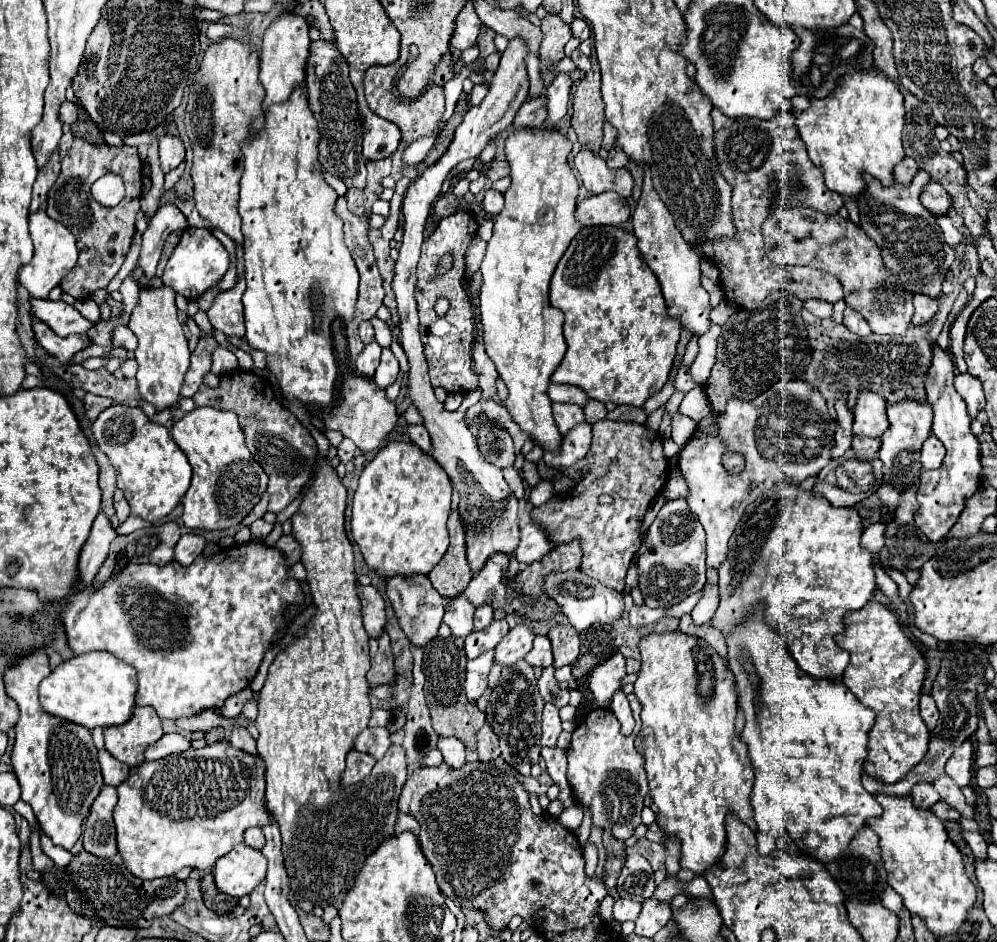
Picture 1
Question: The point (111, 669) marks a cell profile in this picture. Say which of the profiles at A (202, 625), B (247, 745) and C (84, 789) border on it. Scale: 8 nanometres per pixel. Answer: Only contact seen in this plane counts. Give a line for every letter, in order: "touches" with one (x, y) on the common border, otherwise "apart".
A: touches (120, 660)
B: apart
C: touches (52, 714)

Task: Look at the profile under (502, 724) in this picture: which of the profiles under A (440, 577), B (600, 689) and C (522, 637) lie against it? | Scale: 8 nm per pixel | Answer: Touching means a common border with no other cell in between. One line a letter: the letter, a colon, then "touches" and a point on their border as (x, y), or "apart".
A: apart
B: apart
C: touches (513, 664)

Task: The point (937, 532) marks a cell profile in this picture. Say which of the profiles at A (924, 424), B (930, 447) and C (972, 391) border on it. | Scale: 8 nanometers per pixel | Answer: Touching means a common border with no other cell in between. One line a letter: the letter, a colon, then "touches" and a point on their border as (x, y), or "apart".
A: touches (932, 415)
B: touches (944, 455)
C: touches (961, 397)

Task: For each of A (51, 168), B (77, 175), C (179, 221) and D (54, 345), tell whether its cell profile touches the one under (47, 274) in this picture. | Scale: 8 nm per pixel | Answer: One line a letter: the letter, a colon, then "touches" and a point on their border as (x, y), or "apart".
A: touches (37, 210)
B: touches (74, 238)
C: apart
D: apart

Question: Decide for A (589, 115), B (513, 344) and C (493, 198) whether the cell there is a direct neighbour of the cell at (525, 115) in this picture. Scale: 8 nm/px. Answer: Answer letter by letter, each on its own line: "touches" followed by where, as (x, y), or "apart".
A: apart
B: touches (529, 128)
C: apart

